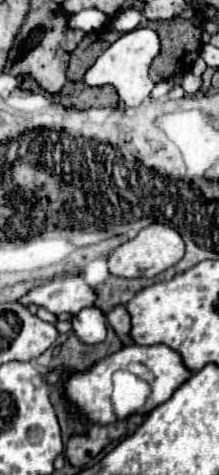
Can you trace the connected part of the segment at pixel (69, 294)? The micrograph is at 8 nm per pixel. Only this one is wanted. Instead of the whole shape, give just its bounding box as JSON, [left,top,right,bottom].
[20,275,98,315]

